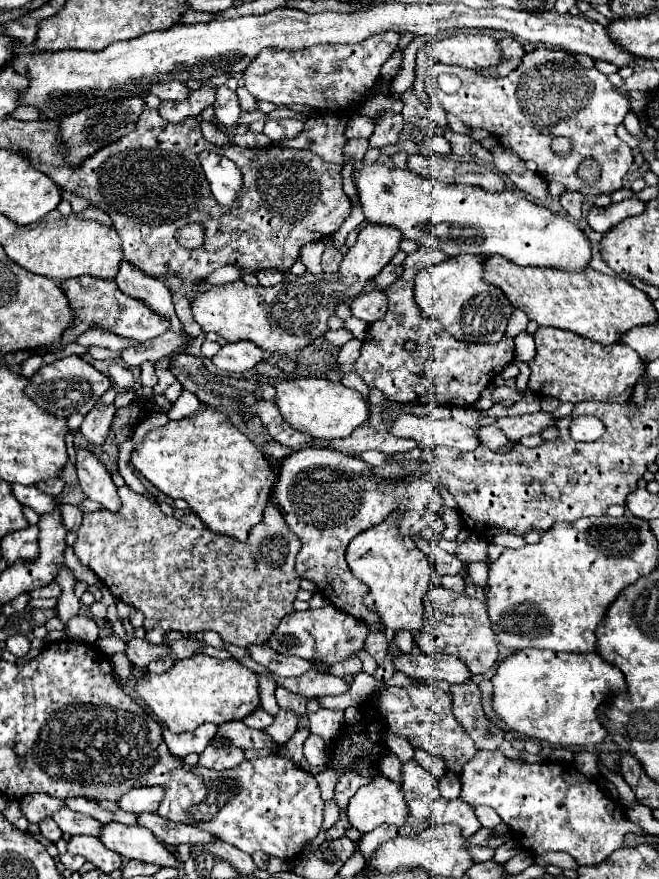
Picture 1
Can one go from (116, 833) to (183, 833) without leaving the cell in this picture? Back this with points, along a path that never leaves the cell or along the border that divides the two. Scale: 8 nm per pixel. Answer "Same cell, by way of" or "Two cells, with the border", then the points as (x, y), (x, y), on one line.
Two cells, with the border (138, 824), (151, 831), (164, 846), (167, 846)

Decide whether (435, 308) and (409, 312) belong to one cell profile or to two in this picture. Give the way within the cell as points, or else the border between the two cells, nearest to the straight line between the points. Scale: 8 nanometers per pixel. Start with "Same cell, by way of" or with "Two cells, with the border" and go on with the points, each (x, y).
Two cells, with the border (414, 284), (414, 298), (416, 304), (420, 307), (420, 312), (422, 312), (424, 316), (439, 321), (439, 323), (443, 325), (443, 327), (449, 333)

